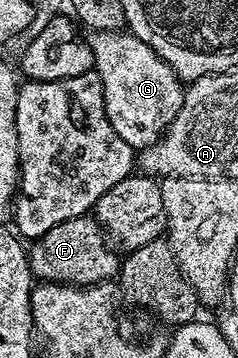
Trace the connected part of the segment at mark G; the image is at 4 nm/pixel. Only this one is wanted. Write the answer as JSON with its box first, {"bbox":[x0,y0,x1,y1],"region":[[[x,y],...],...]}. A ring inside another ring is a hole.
{"bbox":[87,30,186,150],"region":[[[128,30],[116,32],[90,31],[87,43],[93,55],[93,66],[103,86],[103,102],[107,110],[107,118],[111,126],[115,126],[115,134],[127,142],[135,150],[144,150],[150,145],[162,139],[163,133],[177,115],[185,101],[186,85],[175,74],[175,70],[147,42],[143,42],[138,36]]]}

